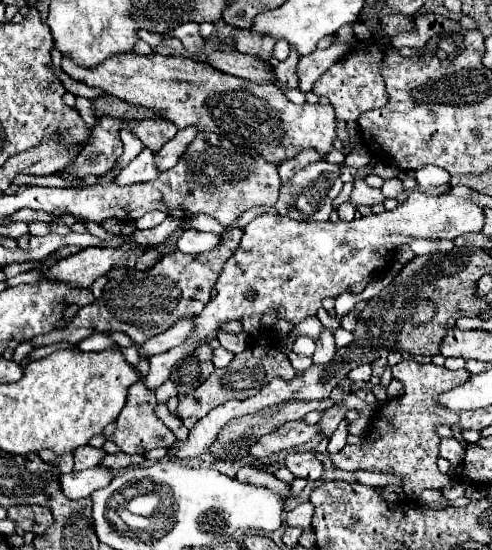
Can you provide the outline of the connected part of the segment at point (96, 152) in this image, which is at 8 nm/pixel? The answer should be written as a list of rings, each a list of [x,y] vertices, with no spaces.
[[[101,116],[97,124],[101,126],[101,130],[95,130],[81,154],[65,166],[65,172],[73,174],[79,180],[89,174],[103,176],[105,172],[109,172],[123,150],[123,144],[119,140],[119,122],[111,116]]]

